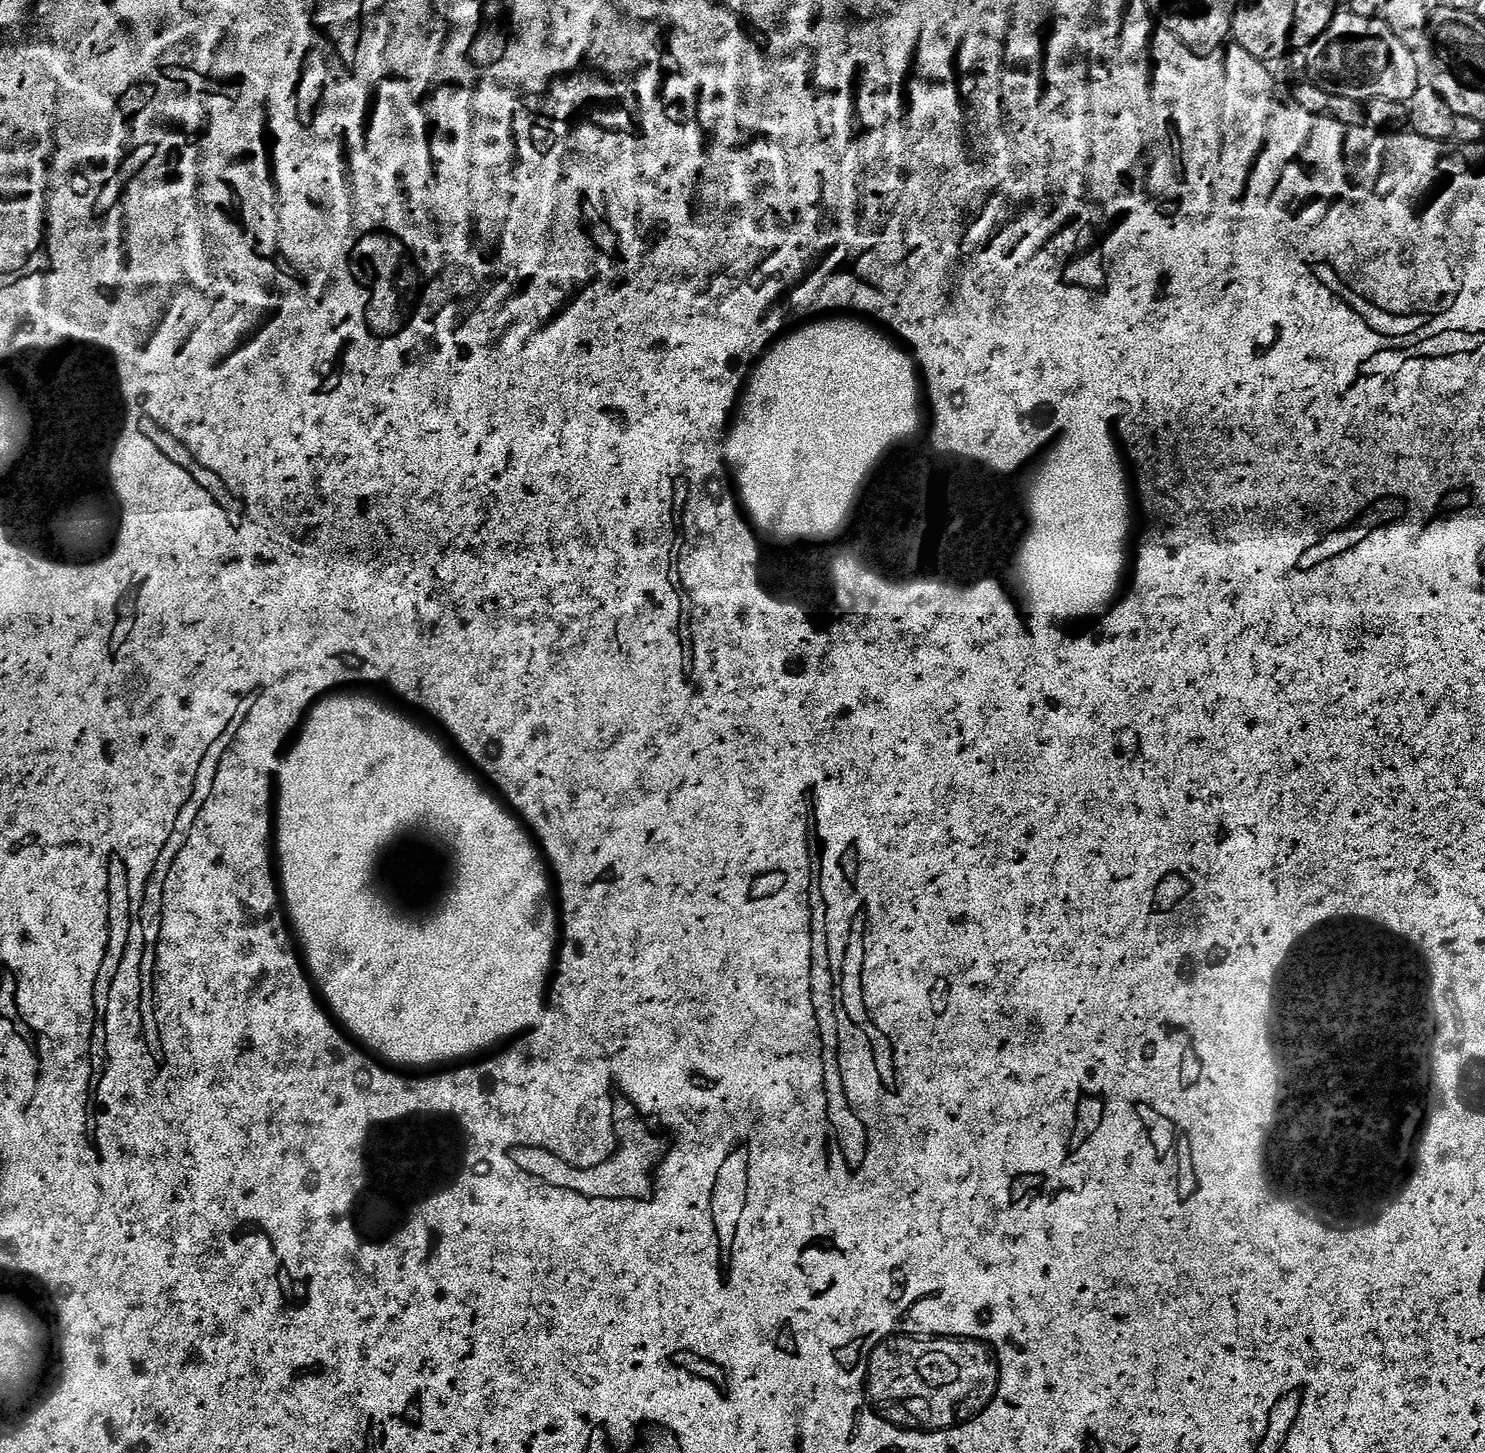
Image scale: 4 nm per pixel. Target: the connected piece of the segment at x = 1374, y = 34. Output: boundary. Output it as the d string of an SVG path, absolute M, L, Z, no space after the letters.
M1347 10L1337 11L1327 30L1313 44L1309 44L1306 51L1308 54L1307 79L1330 97L1350 98L1361 102L1374 98L1390 98L1407 102L1414 94L1414 90L1418 90L1422 83L1422 64L1421 61L1420 64L1416 61L1417 53L1402 44L1401 39L1394 34L1383 18L1371 20L1358 18L1358 14Z

